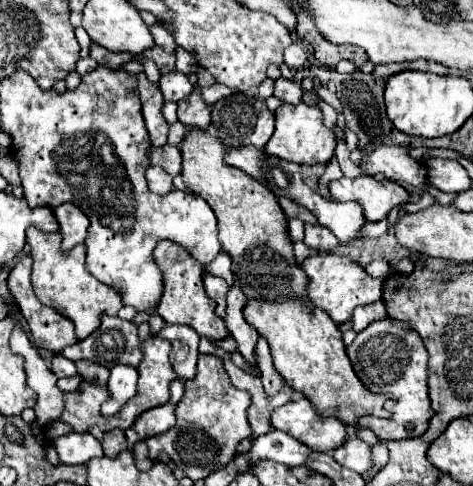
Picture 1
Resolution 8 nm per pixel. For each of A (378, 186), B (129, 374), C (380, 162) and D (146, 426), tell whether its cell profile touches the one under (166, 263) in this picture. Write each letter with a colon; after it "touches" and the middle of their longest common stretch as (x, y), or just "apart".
A: apart
B: apart
C: apart
D: apart

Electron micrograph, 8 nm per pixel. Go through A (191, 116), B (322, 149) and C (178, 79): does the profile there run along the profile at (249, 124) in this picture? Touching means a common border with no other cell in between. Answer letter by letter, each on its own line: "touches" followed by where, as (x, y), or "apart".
A: touches (210, 114)
B: touches (272, 132)
C: apart

